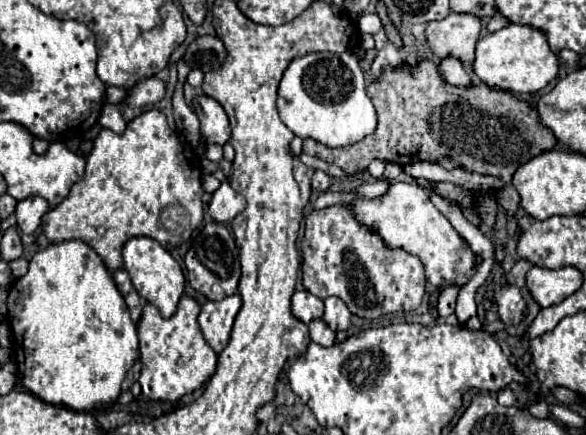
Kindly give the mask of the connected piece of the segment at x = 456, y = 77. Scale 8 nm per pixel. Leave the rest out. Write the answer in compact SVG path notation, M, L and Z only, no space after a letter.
M455 56L443 58L441 64L439 64L439 68L441 68L443 78L445 78L449 84L453 84L453 86L469 86L469 84L471 84L467 72L463 70L461 62L459 62Z

